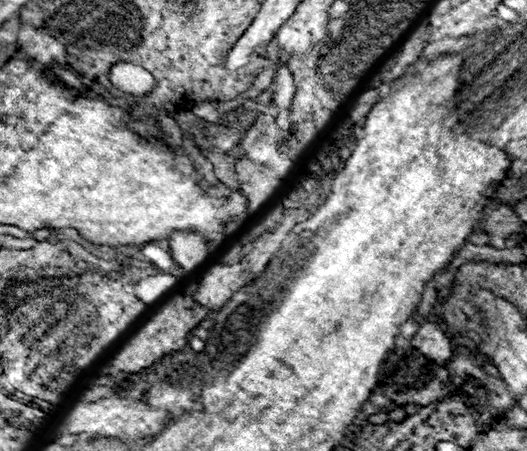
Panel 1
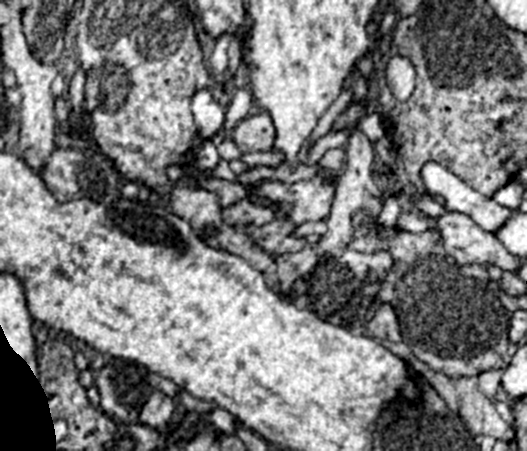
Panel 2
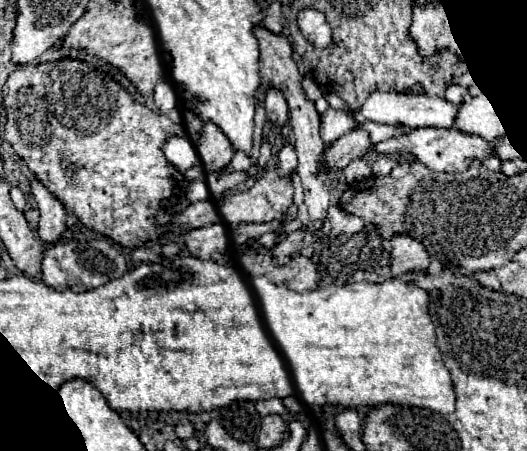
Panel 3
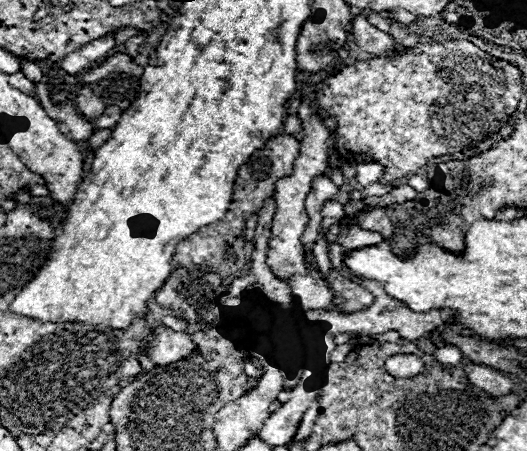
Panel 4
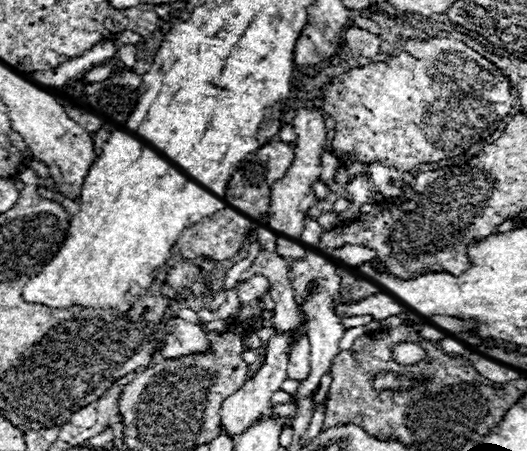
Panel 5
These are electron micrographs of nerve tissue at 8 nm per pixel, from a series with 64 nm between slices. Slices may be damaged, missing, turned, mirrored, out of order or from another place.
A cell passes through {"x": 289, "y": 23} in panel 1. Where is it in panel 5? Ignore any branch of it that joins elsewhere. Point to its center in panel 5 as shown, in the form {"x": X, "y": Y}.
{"x": 240, "y": 411}

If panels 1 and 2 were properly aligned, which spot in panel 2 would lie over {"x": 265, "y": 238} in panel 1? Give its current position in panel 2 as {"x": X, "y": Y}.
{"x": 246, "y": 242}

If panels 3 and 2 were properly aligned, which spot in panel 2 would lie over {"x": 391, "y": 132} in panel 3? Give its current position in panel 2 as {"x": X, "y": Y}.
{"x": 429, "y": 202}

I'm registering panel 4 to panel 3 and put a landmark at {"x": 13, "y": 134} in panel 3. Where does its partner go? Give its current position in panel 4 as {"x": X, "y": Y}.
{"x": 469, "y": 51}

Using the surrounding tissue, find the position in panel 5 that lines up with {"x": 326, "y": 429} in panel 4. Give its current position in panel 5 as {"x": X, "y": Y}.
{"x": 331, "y": 420}

